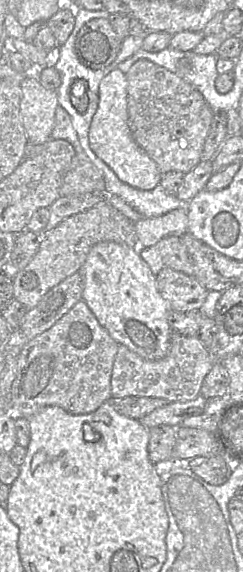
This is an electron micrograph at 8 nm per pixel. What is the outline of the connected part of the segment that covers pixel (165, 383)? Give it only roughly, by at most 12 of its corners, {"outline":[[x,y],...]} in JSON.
{"outline":[[173,333],[167,354],[119,345],[113,399],[187,402],[215,359],[198,336]]}

